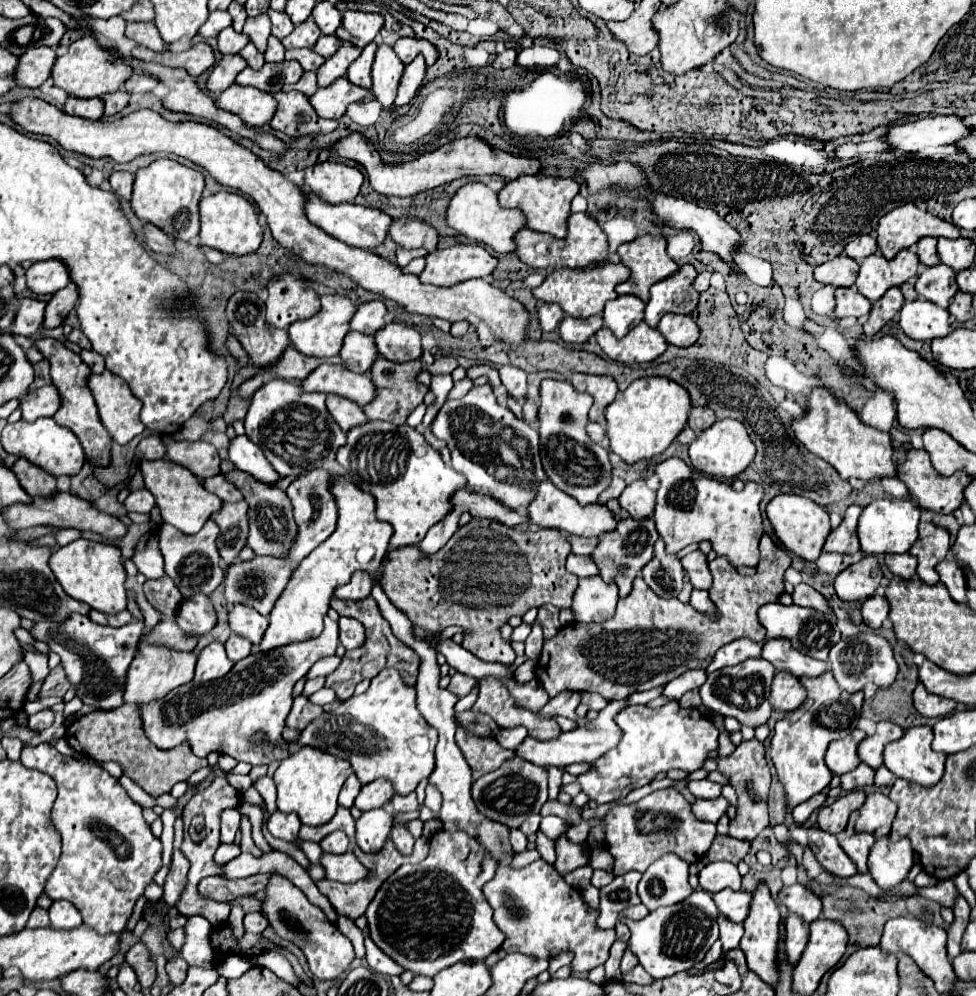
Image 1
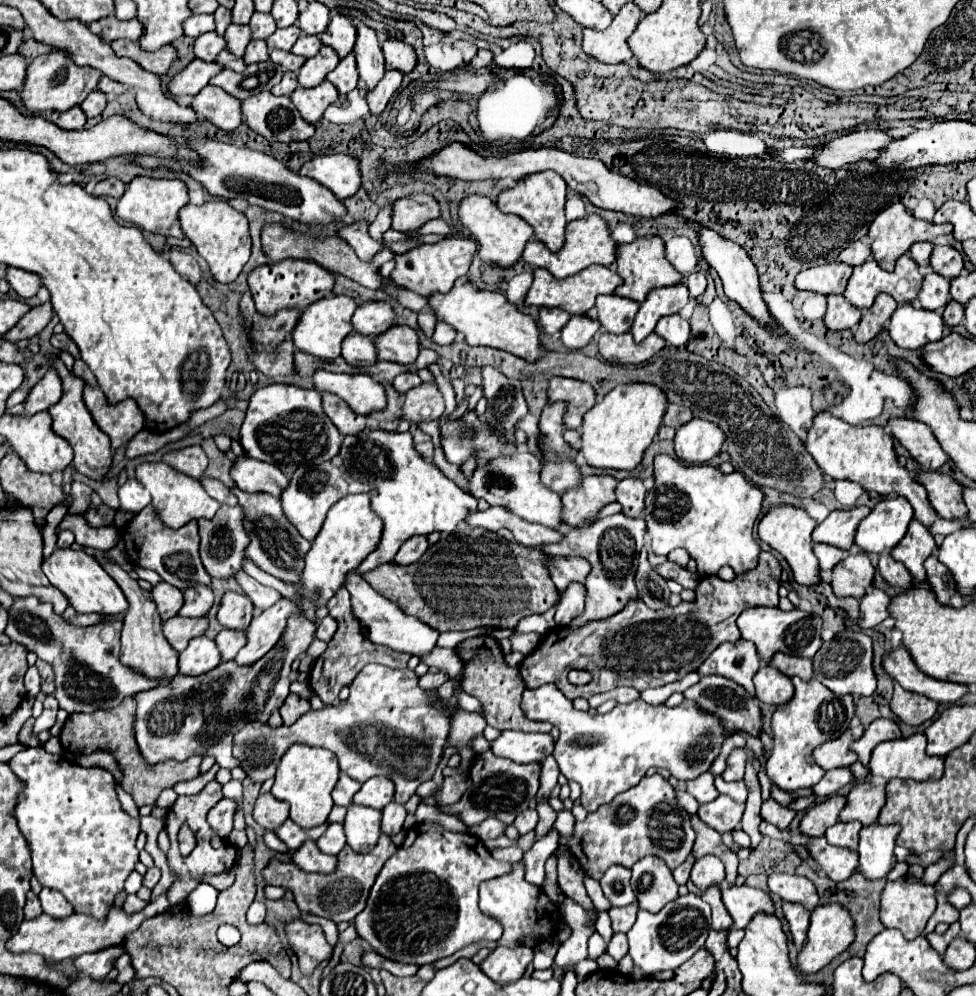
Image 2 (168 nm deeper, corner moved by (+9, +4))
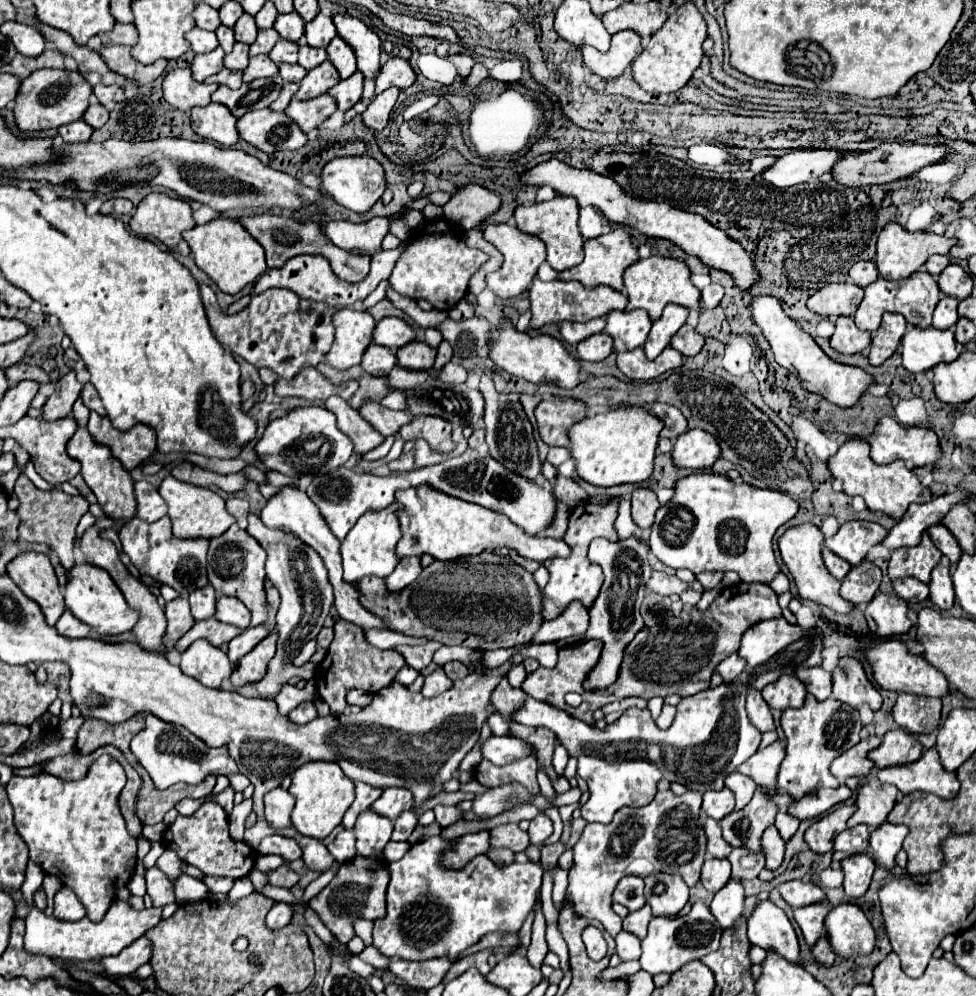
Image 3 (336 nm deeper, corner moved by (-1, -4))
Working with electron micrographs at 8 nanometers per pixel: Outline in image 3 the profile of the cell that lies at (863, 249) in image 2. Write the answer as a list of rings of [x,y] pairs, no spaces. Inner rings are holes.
[[[856,262],[850,268],[850,278],[854,284],[858,284],[860,288],[866,288],[868,284],[872,284],[874,280],[878,280],[878,268],[874,262]]]

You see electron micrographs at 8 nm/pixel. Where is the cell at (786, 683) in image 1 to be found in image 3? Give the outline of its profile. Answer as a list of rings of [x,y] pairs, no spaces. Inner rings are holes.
[[[780,676],[774,684],[768,684],[762,690],[762,696],[766,704],[774,710],[786,710],[786,708],[798,708],[804,704],[806,688],[796,676]]]

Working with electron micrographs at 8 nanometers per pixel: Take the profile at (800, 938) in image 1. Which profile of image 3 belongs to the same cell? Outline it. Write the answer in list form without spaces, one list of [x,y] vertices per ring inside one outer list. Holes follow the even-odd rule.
[[[822,902],[794,910],[794,918],[796,918],[796,922],[804,934],[804,940],[810,946],[814,946],[816,940],[820,940],[820,936],[824,932],[826,914],[828,914],[828,908]]]

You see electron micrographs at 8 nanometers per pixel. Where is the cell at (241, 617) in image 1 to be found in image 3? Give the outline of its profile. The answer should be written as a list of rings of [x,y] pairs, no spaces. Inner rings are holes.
[[[220,596],[218,598],[218,608],[214,614],[220,622],[224,624],[232,624],[238,628],[246,628],[250,624],[250,610],[232,596]]]

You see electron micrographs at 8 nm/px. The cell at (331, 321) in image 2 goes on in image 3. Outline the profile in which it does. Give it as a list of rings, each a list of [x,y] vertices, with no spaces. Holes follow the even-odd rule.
[[[342,308],[334,316],[334,326],[336,340],[332,344],[332,350],[326,354],[326,362],[338,370],[360,364],[362,354],[372,342],[372,330],[376,326],[376,320],[368,312]]]

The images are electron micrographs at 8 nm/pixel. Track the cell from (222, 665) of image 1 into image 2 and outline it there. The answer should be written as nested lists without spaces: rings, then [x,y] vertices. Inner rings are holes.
[[[206,636],[192,638],[188,648],[184,652],[180,652],[180,660],[178,660],[180,674],[188,674],[188,676],[206,674],[206,672],[214,670],[218,664],[220,664],[220,652],[218,652],[214,640],[210,640]]]

